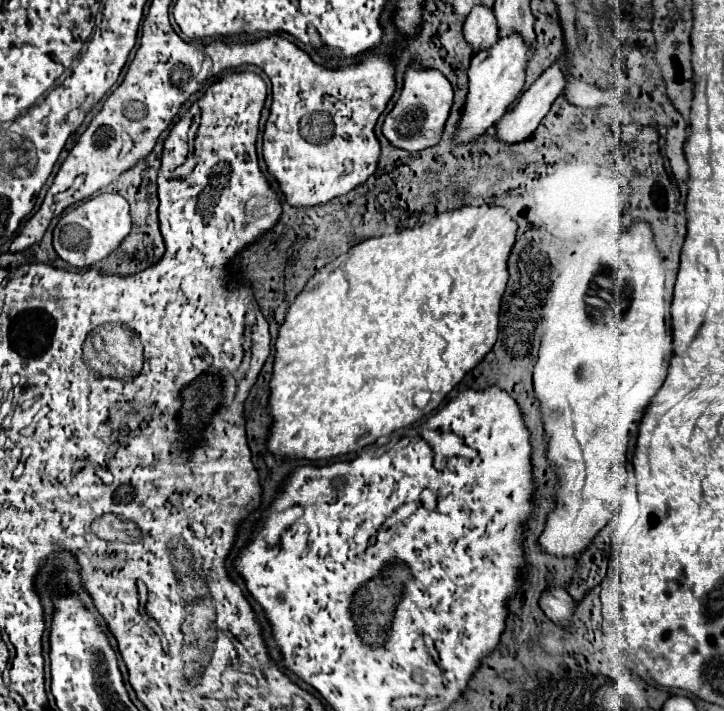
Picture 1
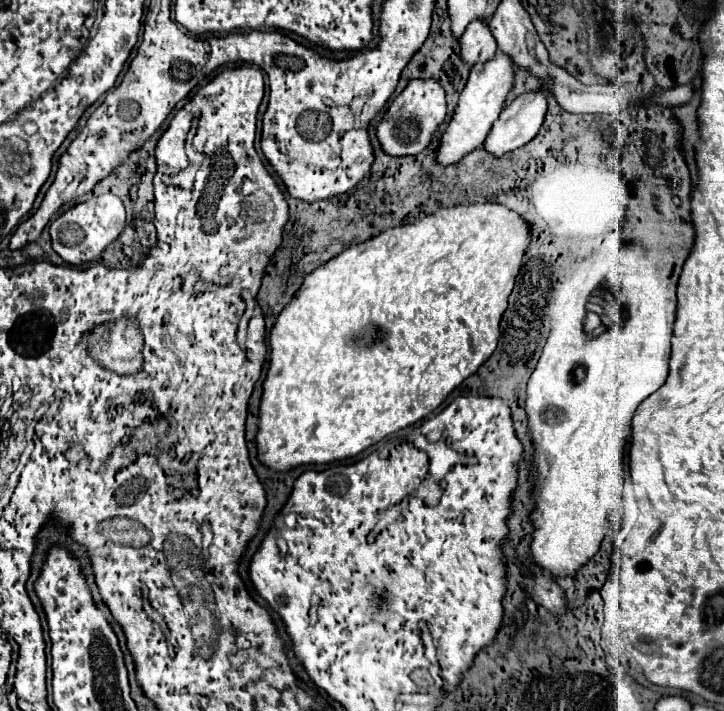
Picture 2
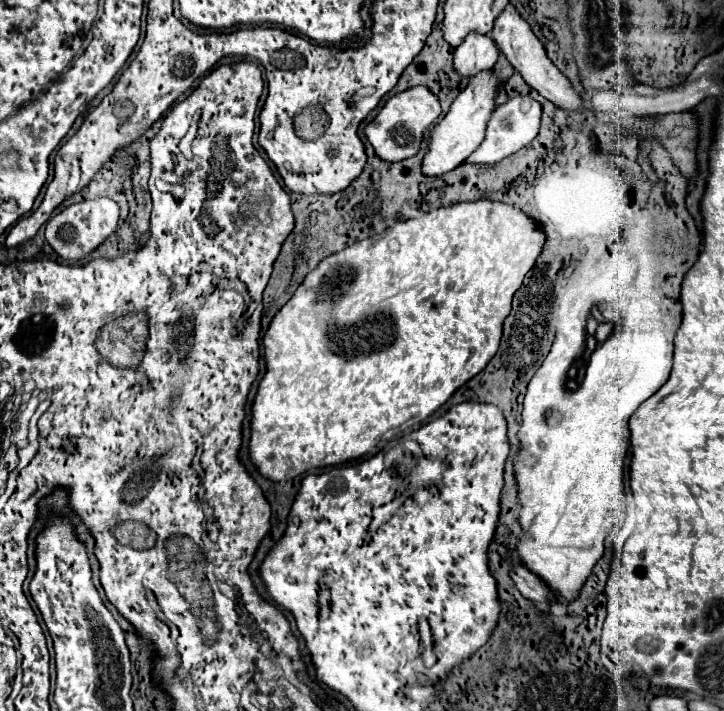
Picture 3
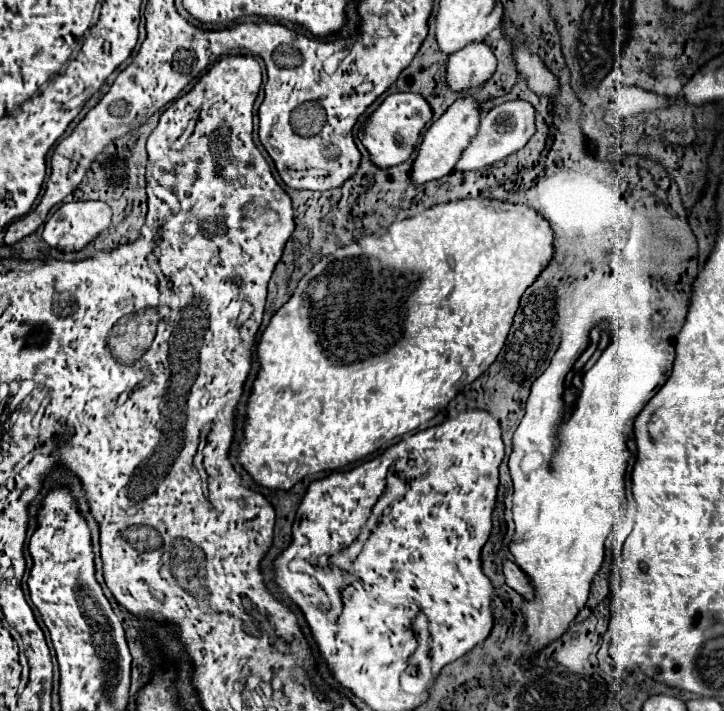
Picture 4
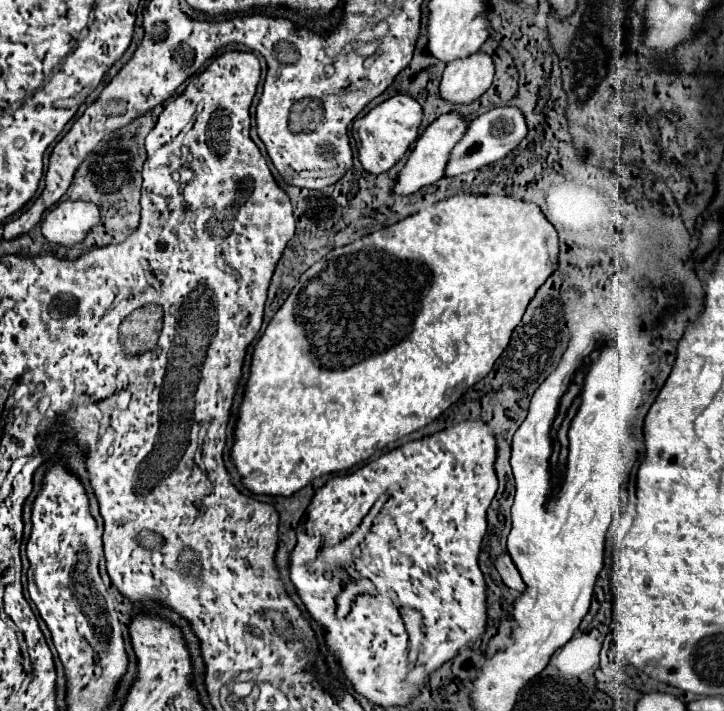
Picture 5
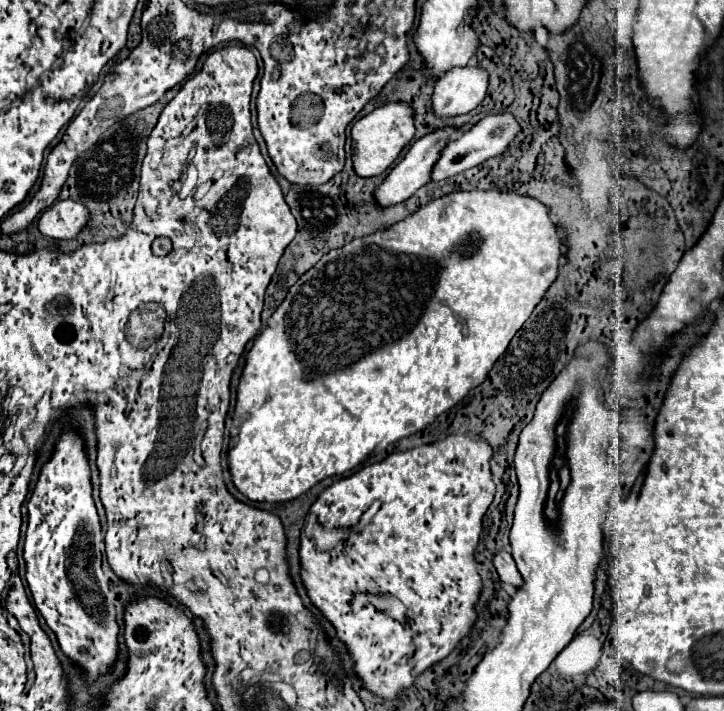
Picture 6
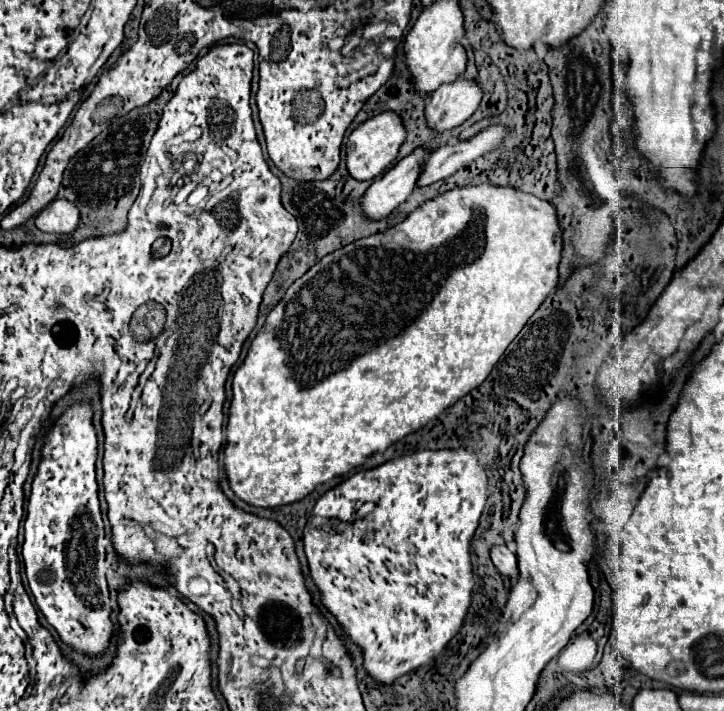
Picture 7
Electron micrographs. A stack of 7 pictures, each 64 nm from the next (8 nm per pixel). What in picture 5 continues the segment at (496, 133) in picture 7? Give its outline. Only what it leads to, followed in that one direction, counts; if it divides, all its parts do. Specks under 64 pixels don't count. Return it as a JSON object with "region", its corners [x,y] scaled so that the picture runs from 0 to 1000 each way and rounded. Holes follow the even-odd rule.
{"region":[[[710,149],[682,152],[682,155],[674,155],[671,160],[663,160],[660,166],[655,166],[649,172],[646,186],[641,188],[635,203],[630,203],[630,208],[624,208],[624,219],[619,222],[619,231],[613,236],[613,248],[635,248],[641,242],[660,239],[671,231],[693,225],[702,214],[707,214],[718,203],[718,197],[727,191],[727,186],[729,186],[729,180],[727,180],[724,163]]]}

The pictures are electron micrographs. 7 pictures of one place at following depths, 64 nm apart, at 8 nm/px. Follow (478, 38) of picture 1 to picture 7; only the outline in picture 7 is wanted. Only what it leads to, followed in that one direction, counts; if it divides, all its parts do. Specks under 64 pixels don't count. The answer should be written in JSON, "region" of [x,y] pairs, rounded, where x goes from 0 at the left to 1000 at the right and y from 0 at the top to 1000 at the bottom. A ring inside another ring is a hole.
{"region":[[[633,107],[624,118],[610,118],[597,141],[588,143],[588,177],[613,188],[641,174],[660,152],[666,141],[663,121],[641,107]]]}

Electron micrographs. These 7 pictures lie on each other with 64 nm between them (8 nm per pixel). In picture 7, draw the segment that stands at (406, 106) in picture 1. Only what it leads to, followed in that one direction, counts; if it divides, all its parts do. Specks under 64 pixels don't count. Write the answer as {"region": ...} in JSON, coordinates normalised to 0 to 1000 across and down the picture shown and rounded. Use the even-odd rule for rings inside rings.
{"region":[[[544,158],[522,160],[497,174],[481,194],[478,203],[478,236],[489,253],[514,253],[525,248],[547,222],[552,203],[561,194],[561,180],[552,174],[552,163]]]}

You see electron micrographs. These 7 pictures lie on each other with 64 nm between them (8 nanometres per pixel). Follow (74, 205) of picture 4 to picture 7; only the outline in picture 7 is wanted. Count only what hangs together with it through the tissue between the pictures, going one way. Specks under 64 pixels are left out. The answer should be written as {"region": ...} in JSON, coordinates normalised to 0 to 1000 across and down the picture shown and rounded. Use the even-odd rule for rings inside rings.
{"region":[[[94,281],[69,284],[52,304],[50,321],[69,329],[97,329],[108,318],[108,293]]]}

